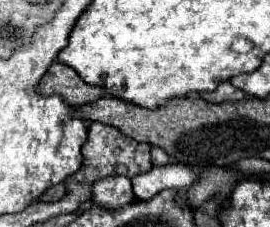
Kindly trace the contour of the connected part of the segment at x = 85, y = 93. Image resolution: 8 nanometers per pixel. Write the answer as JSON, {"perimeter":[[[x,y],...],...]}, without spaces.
{"perimeter":[[[53,62],[45,72],[45,76],[41,78],[41,84],[37,86],[37,94],[41,96],[59,94],[69,106],[77,108],[81,104],[99,100],[105,94],[105,90],[83,82],[73,68],[61,62]]]}

